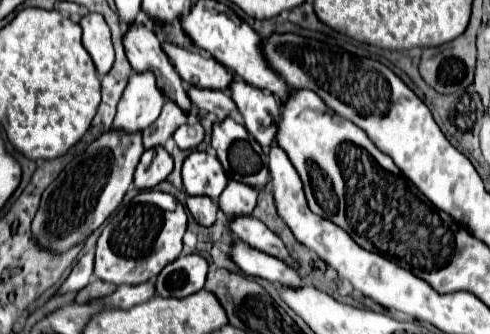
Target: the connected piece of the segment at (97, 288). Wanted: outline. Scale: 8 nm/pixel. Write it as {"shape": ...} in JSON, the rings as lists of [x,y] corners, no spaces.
{"shape":[[[97,280],[97,282],[85,286],[83,290],[79,290],[75,302],[77,302],[77,304],[89,304],[89,302],[93,302],[93,300],[107,298],[107,296],[113,294],[113,292],[115,292],[115,286],[113,286],[113,284],[105,284],[105,282],[101,282],[101,280]]]}

